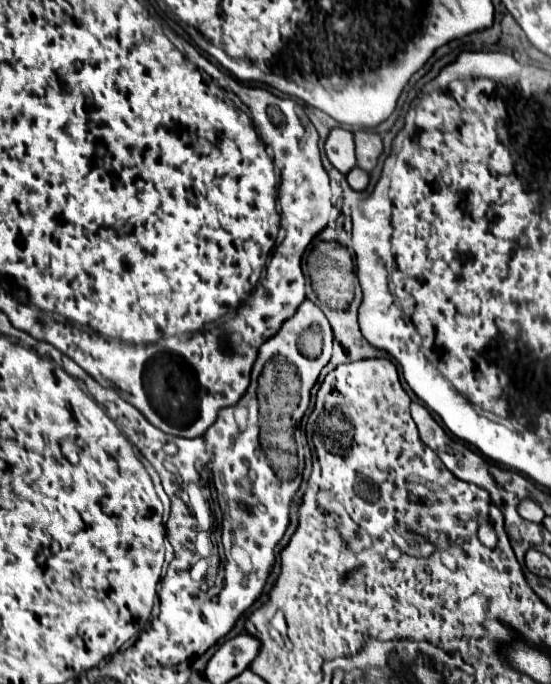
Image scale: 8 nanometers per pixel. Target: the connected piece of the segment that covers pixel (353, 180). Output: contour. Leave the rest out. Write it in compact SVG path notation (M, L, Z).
M355 167L355 169L351 169L351 171L347 173L347 181L349 181L351 189L355 189L355 191L363 191L363 189L367 187L367 183L369 183L369 175L367 175L363 169Z

